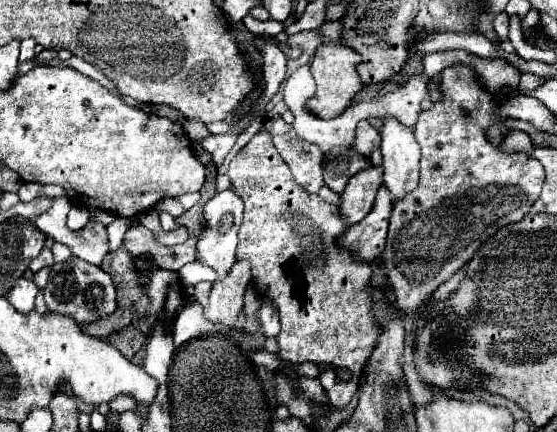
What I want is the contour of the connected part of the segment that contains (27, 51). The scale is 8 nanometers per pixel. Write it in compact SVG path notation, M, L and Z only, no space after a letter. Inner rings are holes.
M27 38L27 40L21 40L21 56L19 56L19 62L25 62L25 60L31 60L35 56L35 46L37 42L33 38Z

